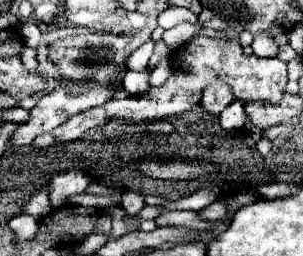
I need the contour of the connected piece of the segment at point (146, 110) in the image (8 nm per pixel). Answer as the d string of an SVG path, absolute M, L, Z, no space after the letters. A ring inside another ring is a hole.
M242 17L241 24L237 28L223 30L223 36L211 38L205 34L195 36L187 46L173 50L171 52L171 68L173 73L167 82L159 88L149 88L149 92L141 98L121 98L121 100L111 100L107 104L95 106L79 116L73 116L59 128L41 134L33 140L35 146L47 148L59 142L71 142L83 136L85 130L101 126L109 120L123 120L123 122L147 122L147 120L161 120L165 116L175 116L191 110L195 104L201 102L203 90L207 84L213 80L221 80L227 84L233 92L233 98L239 102L269 102L269 104L279 104L283 94L285 94L285 84L287 84L287 66L279 58L259 58L259 56L247 56L239 44L239 34L243 31L243 24L247 18Z

